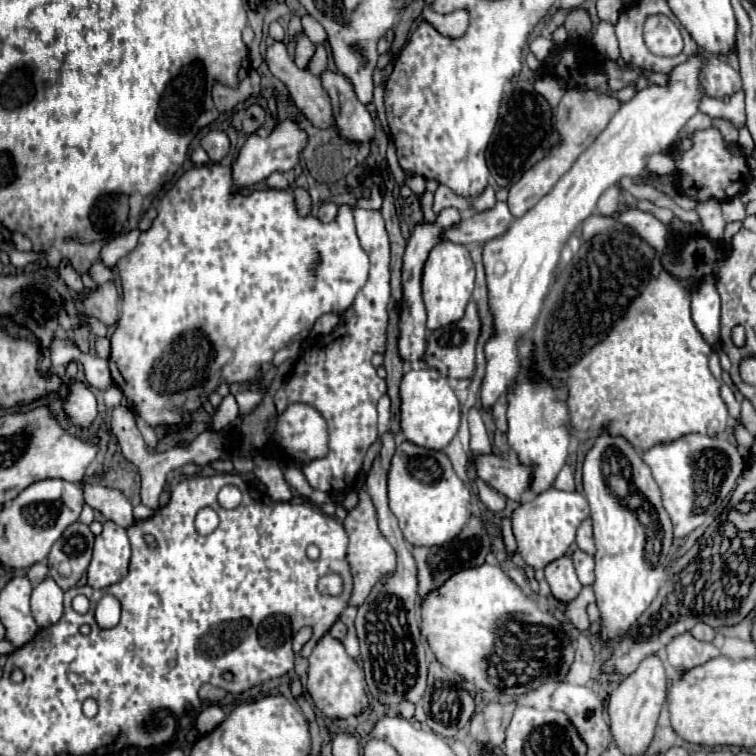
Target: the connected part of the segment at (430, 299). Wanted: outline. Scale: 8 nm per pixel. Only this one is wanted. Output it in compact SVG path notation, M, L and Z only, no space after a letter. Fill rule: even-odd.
M449 241L437 243L425 261L423 277L421 277L423 301L425 301L425 309L427 309L427 327L439 329L439 327L445 327L445 325L461 319L461 315L465 313L465 307L471 299L473 283L475 283L475 267L473 267L467 247L449 243Z

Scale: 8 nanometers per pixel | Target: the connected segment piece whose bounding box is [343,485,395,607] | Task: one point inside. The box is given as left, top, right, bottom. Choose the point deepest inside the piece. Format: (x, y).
(369, 555)

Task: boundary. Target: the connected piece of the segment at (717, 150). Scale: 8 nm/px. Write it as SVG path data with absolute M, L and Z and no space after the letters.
M707 129L707 131L697 131L693 137L693 147L685 153L673 155L675 165L677 165L677 177L681 191L687 197L693 197L695 201L707 201L711 197L723 201L725 197L735 197L739 195L745 185L751 179L751 171L747 167L747 159L741 153L739 147L725 147L721 133L717 129Z

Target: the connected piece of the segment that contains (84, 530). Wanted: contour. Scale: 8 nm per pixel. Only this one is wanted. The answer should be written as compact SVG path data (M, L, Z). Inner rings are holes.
M71 523L63 531L61 539L57 539L57 543L51 547L51 551L47 555L49 575L57 581L57 585L63 591L77 585L77 581L81 579L81 575L89 567L91 549L93 549L93 533L83 523ZM61 563L69 563L69 567L71 567L69 577L63 577L59 573Z

